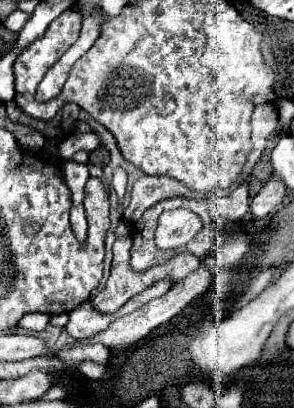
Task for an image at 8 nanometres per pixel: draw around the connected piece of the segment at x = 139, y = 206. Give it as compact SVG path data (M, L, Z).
M142 175L134 185L132 185L132 193L130 193L130 203L124 209L124 219L134 225L138 223L138 219L142 217L142 213L150 207L154 207L154 203L160 203L162 199L170 199L174 195L182 195L182 197L200 197L198 193L186 189L180 181L170 179L170 177L152 177L152 175Z

